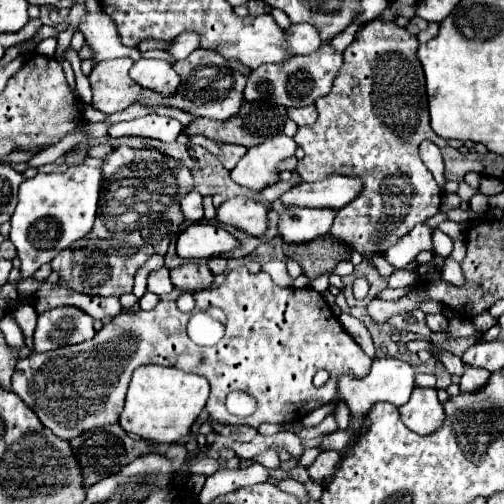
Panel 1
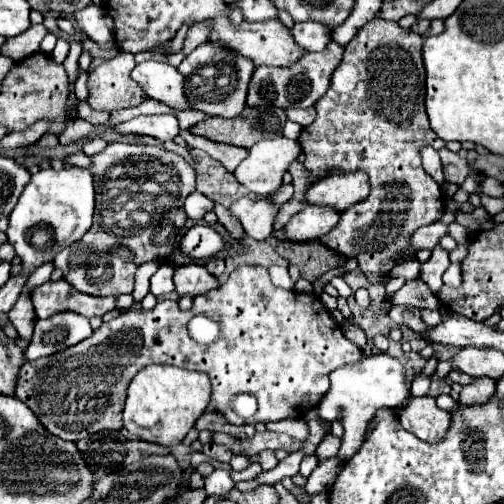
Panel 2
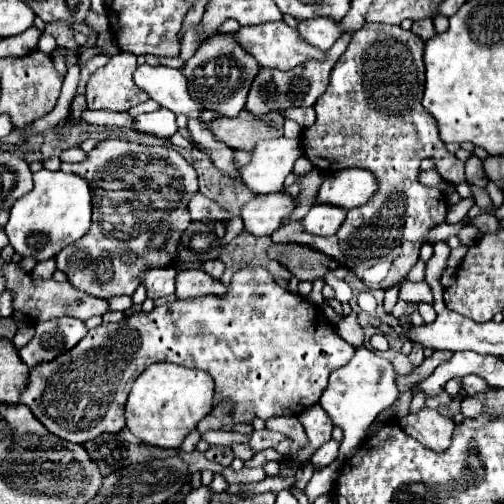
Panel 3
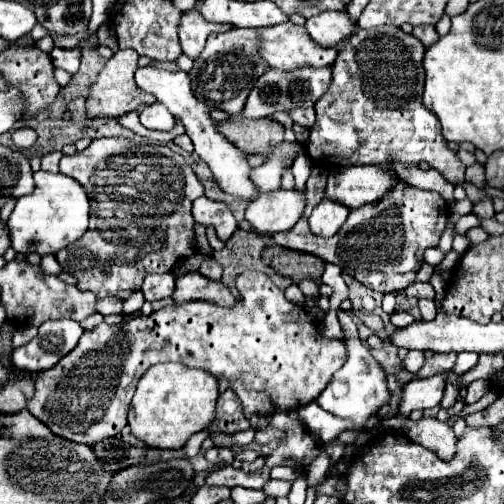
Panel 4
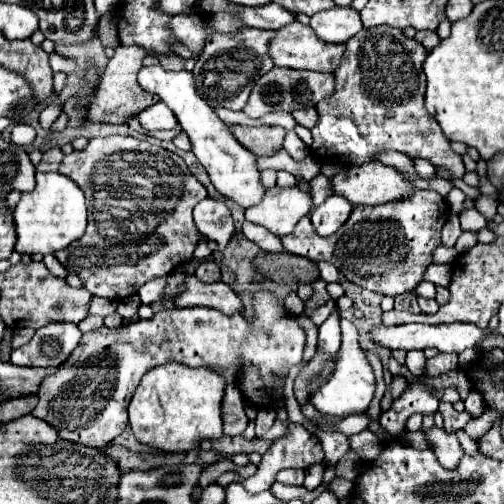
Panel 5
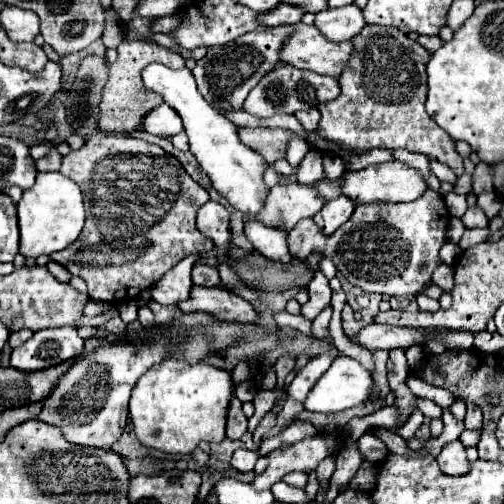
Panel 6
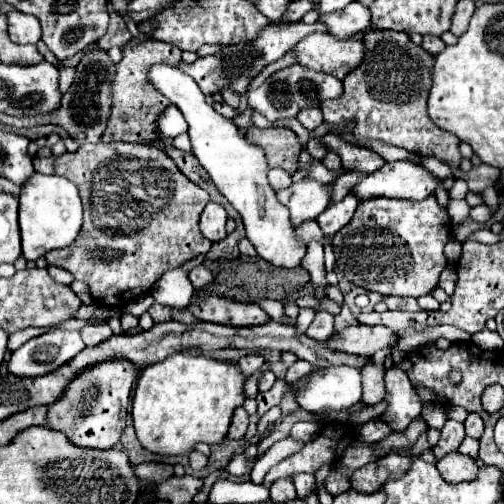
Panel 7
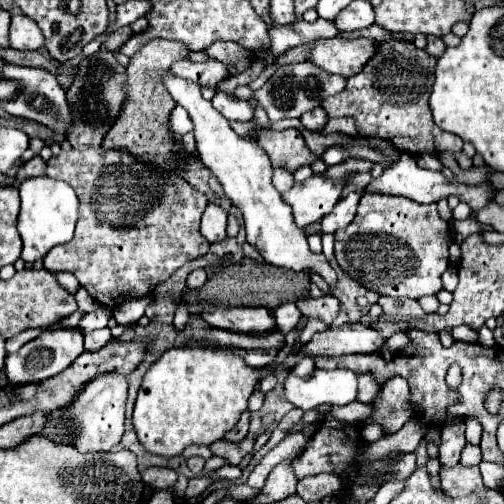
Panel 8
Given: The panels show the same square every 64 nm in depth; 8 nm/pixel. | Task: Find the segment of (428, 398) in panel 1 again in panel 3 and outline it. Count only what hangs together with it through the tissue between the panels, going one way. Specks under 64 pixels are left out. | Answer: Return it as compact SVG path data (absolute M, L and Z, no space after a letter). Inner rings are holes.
M424 406L418 412L410 412L400 420L400 426L406 434L416 438L426 448L442 452L450 444L454 430L454 418L442 416L438 410Z

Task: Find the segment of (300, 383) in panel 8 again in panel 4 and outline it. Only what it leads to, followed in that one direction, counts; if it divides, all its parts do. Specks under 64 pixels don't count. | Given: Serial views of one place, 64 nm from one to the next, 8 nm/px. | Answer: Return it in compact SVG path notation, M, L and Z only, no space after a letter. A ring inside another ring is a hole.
M340 308L340 310L338 310L338 320L340 320L344 332L346 332L346 340L344 340L344 342L346 342L346 346L348 346L348 360L346 360L346 364L344 364L338 372L334 372L332 380L328 382L328 386L324 388L324 392L316 398L316 402L318 402L326 412L330 412L330 414L334 414L334 416L338 416L338 418L342 418L342 420L346 420L346 422L352 422L352 424L354 424L352 432L354 432L354 434L360 434L360 432L366 428L368 420L370 420L372 416L376 416L378 410L380 410L384 404L390 402L390 396L392 396L392 394L390 394L390 390L388 390L388 382L386 382L388 374L386 374L384 366L382 366L382 364L370 354L370 350L360 342L356 324L352 322L350 314Z

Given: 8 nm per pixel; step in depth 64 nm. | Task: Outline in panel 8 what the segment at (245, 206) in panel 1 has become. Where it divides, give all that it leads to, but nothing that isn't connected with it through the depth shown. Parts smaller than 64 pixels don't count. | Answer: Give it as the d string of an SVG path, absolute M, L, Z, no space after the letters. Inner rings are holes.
M314 174L304 182L294 182L294 186L282 194L282 200L292 206L296 226L304 228L306 224L320 222L324 214L332 212L346 180L348 178L330 180Z

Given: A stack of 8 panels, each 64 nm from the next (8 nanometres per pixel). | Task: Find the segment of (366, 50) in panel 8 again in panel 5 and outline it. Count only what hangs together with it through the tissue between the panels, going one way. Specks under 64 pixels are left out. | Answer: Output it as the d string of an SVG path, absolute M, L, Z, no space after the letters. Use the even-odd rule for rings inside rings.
M292 22L270 40L268 54L276 66L334 72L344 52L344 44L326 44L316 38L310 26Z

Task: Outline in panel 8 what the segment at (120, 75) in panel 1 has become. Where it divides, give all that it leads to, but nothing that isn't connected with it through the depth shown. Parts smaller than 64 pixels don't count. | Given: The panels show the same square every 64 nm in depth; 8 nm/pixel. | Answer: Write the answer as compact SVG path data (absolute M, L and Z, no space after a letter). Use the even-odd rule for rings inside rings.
M152 40L144 44L126 66L126 82L124 82L124 108L120 110L120 116L116 118L116 124L108 130L108 134L102 140L104 148L124 148L132 154L140 156L144 162L156 164L164 170L176 170L174 160L174 146L178 138L170 134L168 130L168 116L170 110L176 106L172 96L164 90L160 82L160 74L172 66L172 62L186 58L188 48L180 42L168 42L168 40Z

